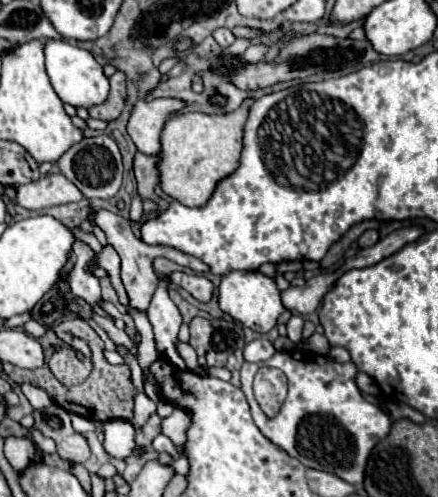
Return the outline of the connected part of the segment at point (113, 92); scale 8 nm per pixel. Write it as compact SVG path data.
M111 81L111 89L109 89L109 97L105 99L105 103L101 105L93 105L89 107L89 117L93 119L103 119L103 121L111 121L117 119L119 113L123 111L125 105L125 81Z

